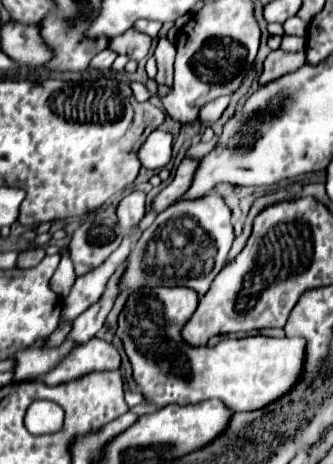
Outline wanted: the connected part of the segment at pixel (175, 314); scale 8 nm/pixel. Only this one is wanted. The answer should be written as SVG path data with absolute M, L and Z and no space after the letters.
M153 287L143 291L133 291L119 313L119 323L115 335L123 341L125 353L131 361L131 367L135 371L135 381L143 393L143 399L157 407L165 407L171 403L177 405L189 405L199 403L205 399L221 399L225 407L231 411L253 411L261 409L281 395L285 395L297 381L303 371L303 357L305 357L305 339L301 337L243 337L243 339L225 339L219 341L215 347L191 347L189 343L183 343L181 329L189 321L189 317L195 313L197 293L189 287Z

